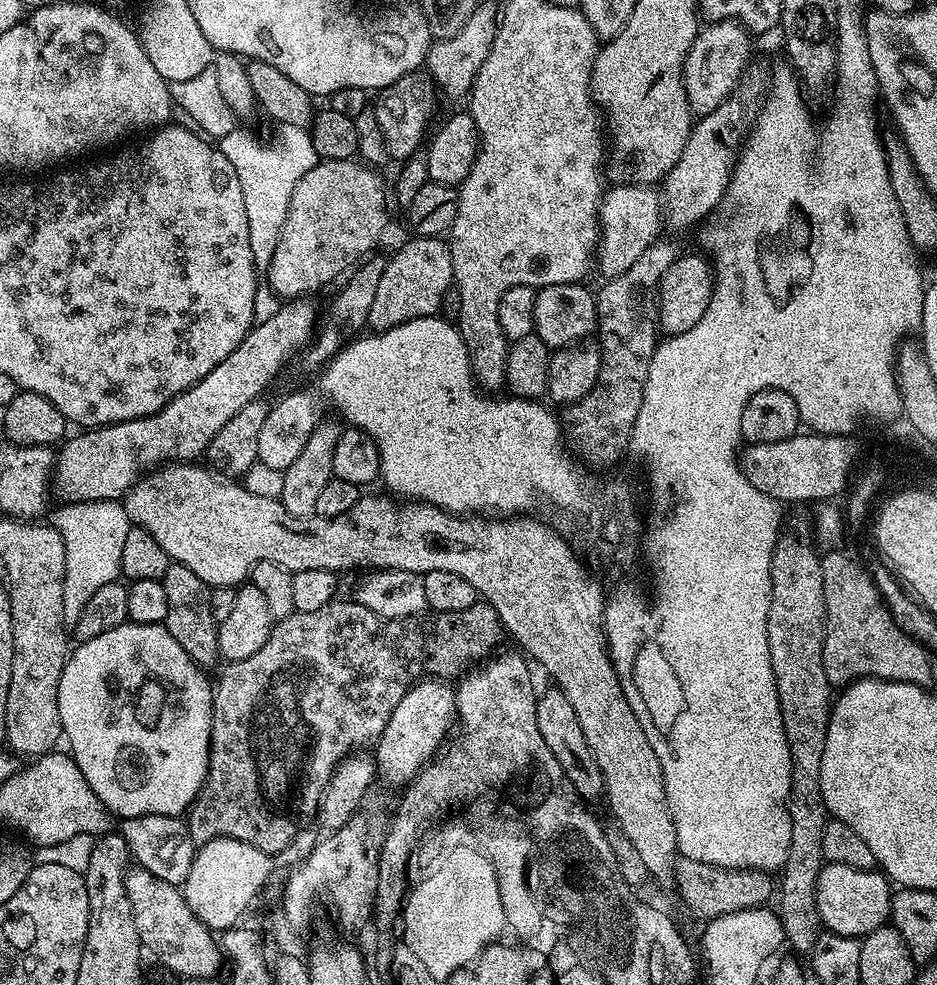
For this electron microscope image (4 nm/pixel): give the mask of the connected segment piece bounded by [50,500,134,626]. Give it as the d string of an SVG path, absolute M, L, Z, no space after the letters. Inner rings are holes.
M83 500L77 504L64 502L61 508L50 516L52 527L62 534L62 546L66 546L66 578L62 586L62 610L64 611L65 625L75 626L78 614L82 614L82 606L90 602L90 594L95 594L101 586L120 580L122 566L122 545L126 543L126 534L134 527L129 520L123 503L119 500Z

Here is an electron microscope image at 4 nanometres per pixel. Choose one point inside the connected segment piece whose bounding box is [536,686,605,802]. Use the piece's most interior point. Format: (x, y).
(560, 729)

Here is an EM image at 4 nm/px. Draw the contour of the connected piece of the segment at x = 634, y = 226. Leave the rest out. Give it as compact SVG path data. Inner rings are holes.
M625 184L609 187L600 202L600 243L594 257L598 268L611 278L630 270L638 258L661 235L662 196L655 187L647 184Z

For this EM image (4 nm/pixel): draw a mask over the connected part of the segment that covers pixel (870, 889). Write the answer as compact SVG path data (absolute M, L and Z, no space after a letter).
M825 863L818 874L816 897L821 925L829 932L863 938L885 927L892 915L893 885L879 870L854 870L854 866Z

